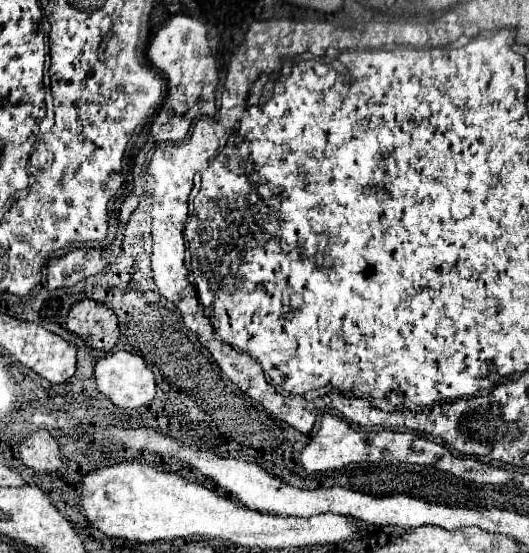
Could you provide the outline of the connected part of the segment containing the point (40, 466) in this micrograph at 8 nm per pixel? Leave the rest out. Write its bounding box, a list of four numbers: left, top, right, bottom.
[19,431,63,473]

